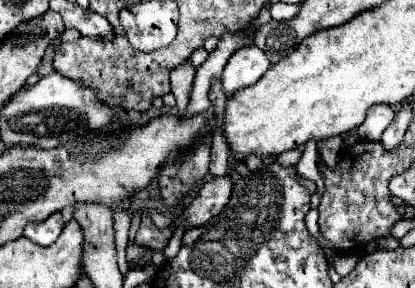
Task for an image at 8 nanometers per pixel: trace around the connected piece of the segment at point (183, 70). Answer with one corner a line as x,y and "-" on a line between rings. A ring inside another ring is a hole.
186,61
184,65
178,65
174,71
170,73
171,92
176,97
176,107
180,109
180,113
184,113
188,101
190,101
190,91
192,91
192,81
194,81
196,67

